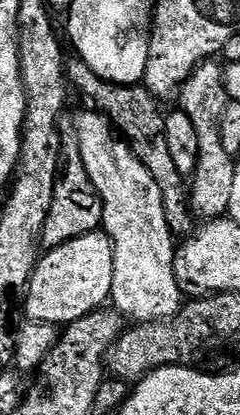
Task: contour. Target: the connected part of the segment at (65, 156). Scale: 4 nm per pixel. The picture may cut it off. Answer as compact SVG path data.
M67 112L58 121L62 137L61 173L58 175L58 187L54 190L54 208L44 220L41 245L46 250L54 250L58 246L68 244L72 240L82 238L85 234L95 233L102 225L102 201L88 180L88 168L84 168L84 160L80 156L80 140L78 139L78 123L73 113Z

